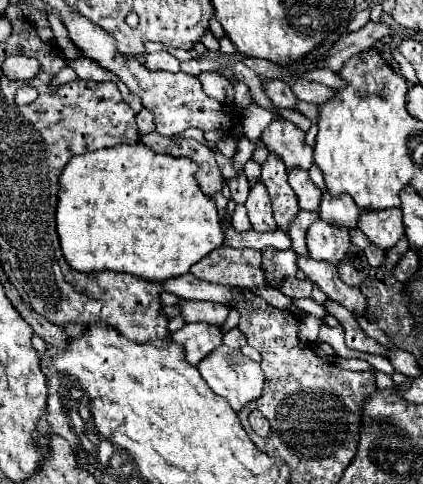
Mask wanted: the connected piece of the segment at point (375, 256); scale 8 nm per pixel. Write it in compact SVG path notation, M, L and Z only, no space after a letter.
M371 243L369 247L365 247L363 253L365 253L365 257L367 257L367 261L369 261L371 267L379 267L381 261L383 261L383 255L385 255L385 253L383 253L379 247L375 247L373 243Z

